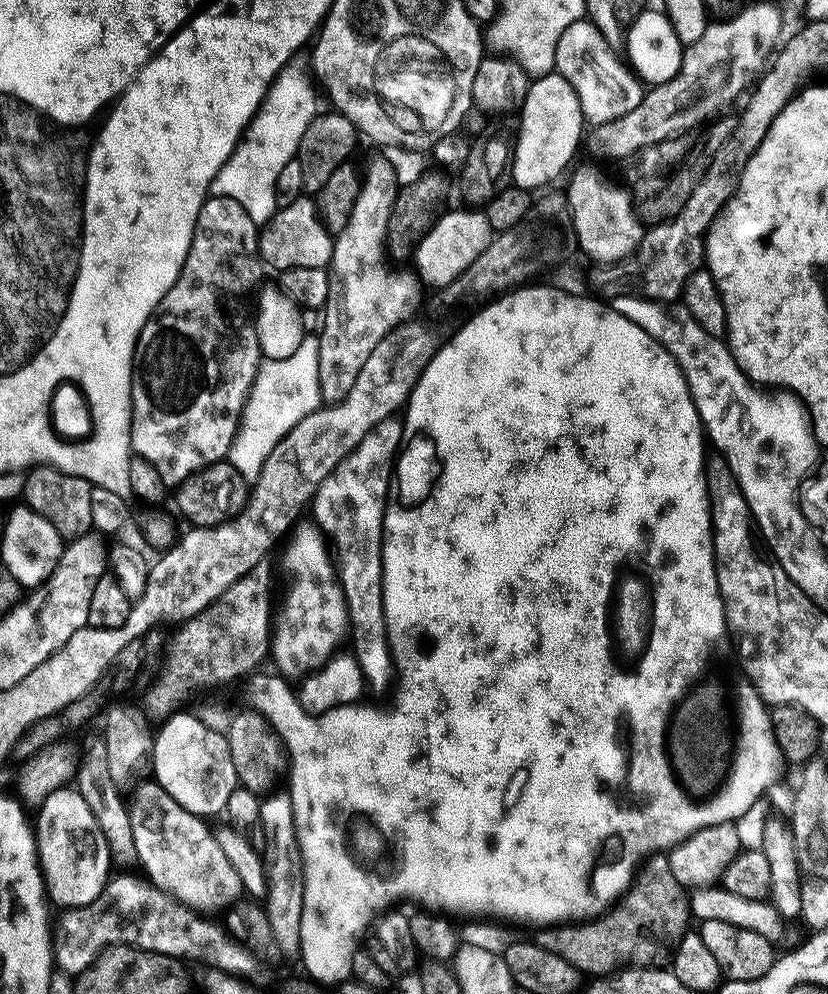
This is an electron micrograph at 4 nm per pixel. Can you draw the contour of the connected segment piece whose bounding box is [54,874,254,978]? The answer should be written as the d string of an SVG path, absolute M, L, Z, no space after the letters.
M132 874L116 875L109 879L104 889L89 904L60 912L60 925L55 925L54 928L54 964L59 971L78 974L89 968L105 948L114 944L131 944L144 952L175 956L188 962L201 960L202 963L209 964L209 969L226 972L237 978L247 977L248 963L253 963L254 960L252 953L232 939L217 921L216 925L212 918L197 914L188 905L181 904L147 879L139 880L136 876L128 876Z

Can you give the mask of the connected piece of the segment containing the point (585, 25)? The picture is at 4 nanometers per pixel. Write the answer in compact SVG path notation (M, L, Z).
M587 18L566 26L562 38L558 38L555 71L570 82L581 104L583 119L589 125L605 124L614 118L622 118L622 114L630 114L644 97L645 89L633 69L616 56L619 56L617 49L609 46L606 38L602 38L600 31Z

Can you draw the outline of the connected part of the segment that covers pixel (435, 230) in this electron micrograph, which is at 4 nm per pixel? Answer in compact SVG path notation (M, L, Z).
M465 211L441 215L414 248L415 271L425 285L433 284L433 289L443 289L454 283L494 239L494 231L483 211Z

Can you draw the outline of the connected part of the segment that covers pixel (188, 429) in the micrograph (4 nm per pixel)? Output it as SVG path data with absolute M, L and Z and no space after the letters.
M209 195L198 214L190 250L186 254L186 262L174 286L166 290L166 294L160 299L160 304L146 322L139 338L136 339L136 354L132 357L132 451L139 459L150 462L154 470L158 470L166 486L178 486L187 476L199 472L208 464L221 463L228 455L236 430L240 427L240 413L243 412L244 403L248 400L248 391L251 390L256 380L256 372L262 363L254 319L254 293L265 283L264 272L266 273L266 265L260 256L258 226L252 221L250 214L246 214L246 210L242 210L242 206L234 202L234 198Z

